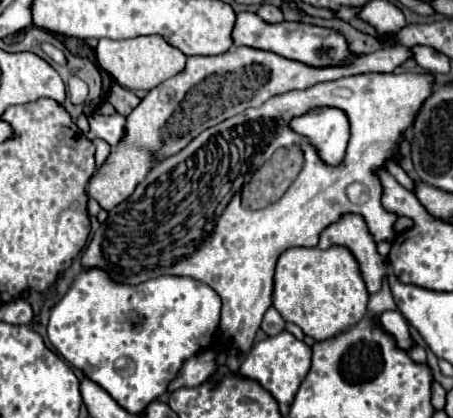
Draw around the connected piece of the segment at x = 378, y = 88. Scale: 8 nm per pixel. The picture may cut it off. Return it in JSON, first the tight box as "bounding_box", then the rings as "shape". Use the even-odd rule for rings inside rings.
{"bounding_box":[81,73,435,355],"shape":[[[359,73],[359,75],[349,75],[345,79],[335,79],[329,83],[317,83],[305,91],[289,91],[285,95],[269,99],[257,109],[249,109],[215,127],[209,127],[205,133],[197,135],[183,151],[157,163],[149,171],[149,175],[137,185],[133,195],[109,211],[107,221],[89,239],[89,245],[81,255],[81,267],[103,269],[105,273],[109,273],[109,277],[115,283],[125,283],[125,285],[139,285],[161,275],[191,277],[191,279],[203,281],[223,301],[221,323],[215,331],[215,337],[219,339],[215,349],[225,351],[227,341],[231,341],[233,353],[241,355],[249,351],[253,345],[255,333],[261,325],[261,319],[273,303],[273,275],[275,275],[277,259],[283,251],[291,247],[317,247],[321,231],[329,227],[331,223],[337,223],[347,213],[361,215],[375,241],[393,239],[395,215],[381,205],[383,185],[377,171],[385,169],[385,163],[389,159],[397,163],[401,161],[399,145],[403,143],[403,135],[413,127],[413,121],[421,105],[433,93],[433,83],[435,83],[435,77],[431,73],[401,73],[401,75]],[[321,107],[335,107],[335,109],[345,111],[351,125],[347,153],[345,153],[345,159],[337,167],[321,161],[317,151],[311,151],[305,139],[293,129],[289,129],[289,121],[293,117],[301,117]],[[221,141],[225,143],[227,151],[219,157],[213,147],[217,147],[217,143]],[[293,143],[299,143],[305,151],[305,167],[295,179],[295,183],[271,207],[257,209],[257,211],[245,209],[241,205],[239,191],[245,183],[247,173],[251,173],[249,167],[255,167],[255,161],[267,161],[277,147],[293,145]],[[355,181],[363,183],[369,189],[369,203],[355,205],[347,199],[345,189]]]}

